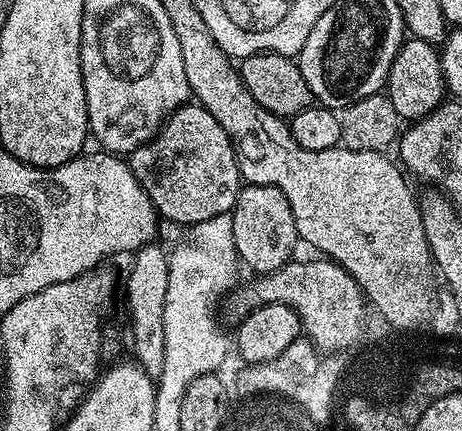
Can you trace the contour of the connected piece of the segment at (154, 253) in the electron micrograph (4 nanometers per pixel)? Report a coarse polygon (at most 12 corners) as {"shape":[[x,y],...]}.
{"shape":[[159,244],[133,254],[126,279],[135,360],[164,365],[169,258]]}

